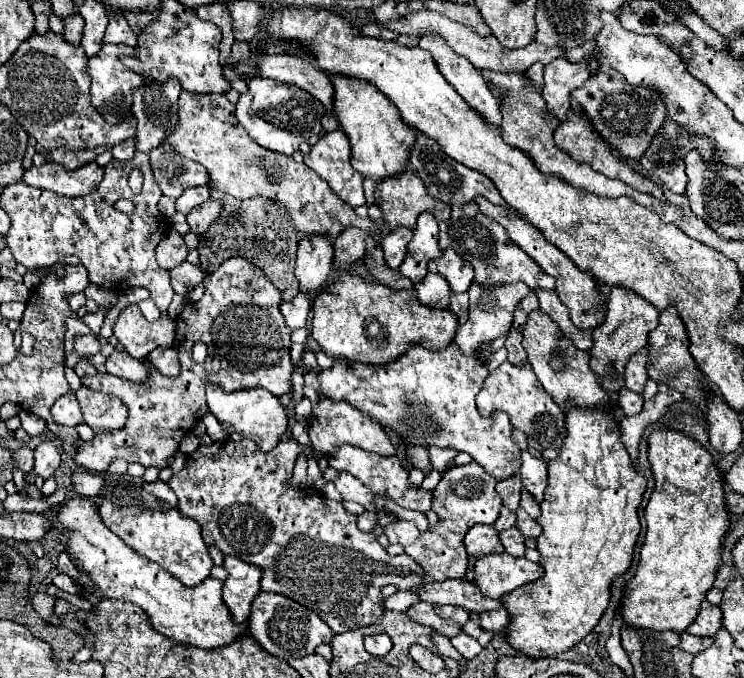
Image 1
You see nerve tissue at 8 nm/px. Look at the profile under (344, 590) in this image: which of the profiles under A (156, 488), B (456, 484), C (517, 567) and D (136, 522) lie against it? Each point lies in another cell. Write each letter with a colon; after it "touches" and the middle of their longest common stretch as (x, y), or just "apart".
A: touches (174, 493)
B: touches (422, 571)
C: touches (482, 592)
D: touches (197, 522)

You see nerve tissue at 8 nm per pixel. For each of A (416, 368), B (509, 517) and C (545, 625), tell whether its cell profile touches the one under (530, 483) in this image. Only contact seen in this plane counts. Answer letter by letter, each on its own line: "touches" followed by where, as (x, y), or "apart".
A: touches (520, 461)
B: apart
C: touches (547, 484)

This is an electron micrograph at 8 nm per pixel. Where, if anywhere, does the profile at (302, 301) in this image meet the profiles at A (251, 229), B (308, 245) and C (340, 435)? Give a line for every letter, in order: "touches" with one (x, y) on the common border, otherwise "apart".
A: touches (291, 299)
B: touches (305, 292)
C: apart

